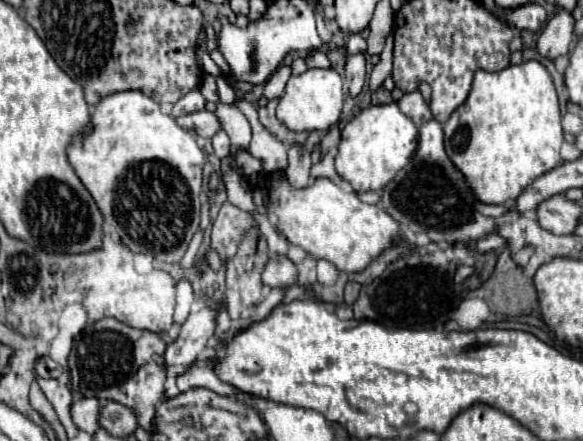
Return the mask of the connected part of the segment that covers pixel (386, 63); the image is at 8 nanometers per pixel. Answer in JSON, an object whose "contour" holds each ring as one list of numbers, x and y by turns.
{"contour":[[390,33,386,39,385,47,380,54,380,61,374,66,370,78,369,89,375,92,379,89,386,77,391,75,393,69,393,51,394,51,394,37]]}

